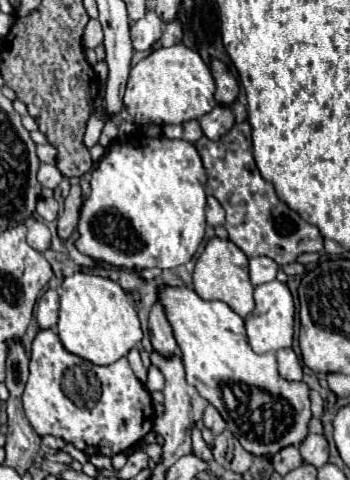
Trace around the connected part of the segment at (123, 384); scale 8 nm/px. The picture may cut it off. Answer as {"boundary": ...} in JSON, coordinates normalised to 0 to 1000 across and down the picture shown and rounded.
{"boundary":[[[111,690],[89,723],[83,794],[66,819],[66,852],[111,906],[157,906],[249,948],[334,948],[397,923],[431,894],[443,852],[426,815],[386,785],[363,744],[323,760],[266,760],[174,719],[157,690]]]}

